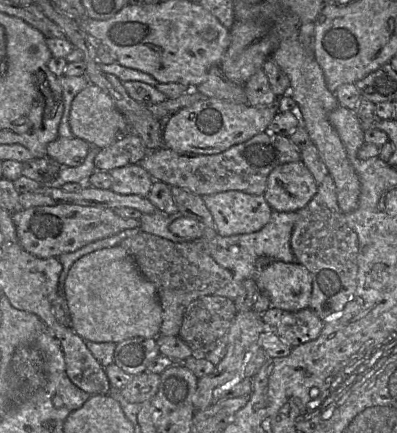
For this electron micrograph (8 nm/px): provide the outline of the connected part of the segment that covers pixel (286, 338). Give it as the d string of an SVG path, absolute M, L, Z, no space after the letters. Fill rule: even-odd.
M307 308L286 312L273 331L287 345L295 347L317 339L323 327L324 321Z

